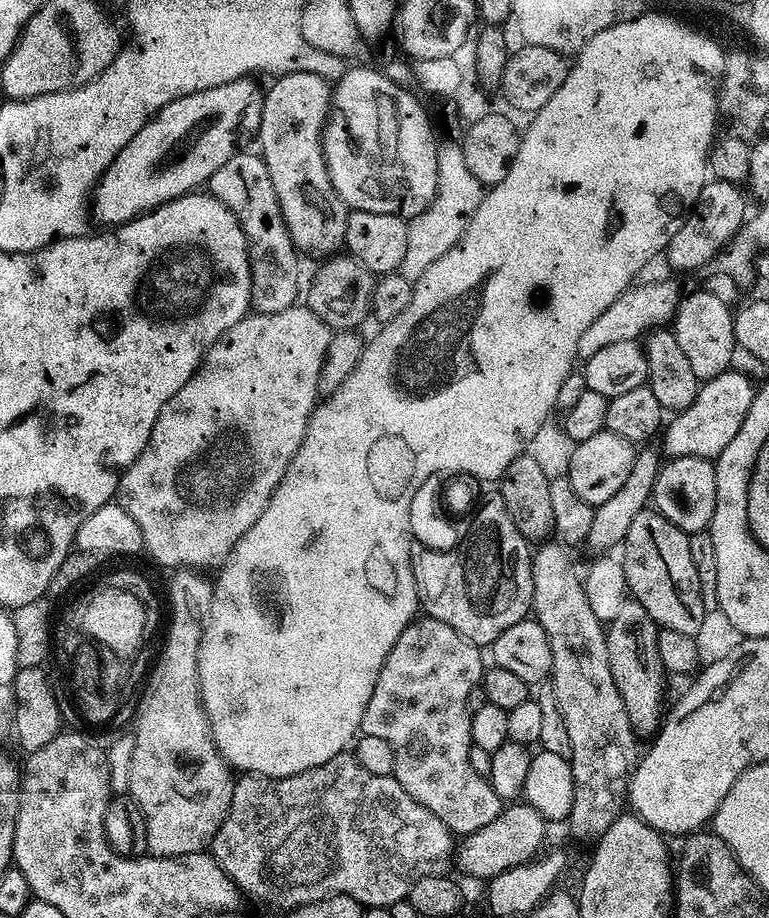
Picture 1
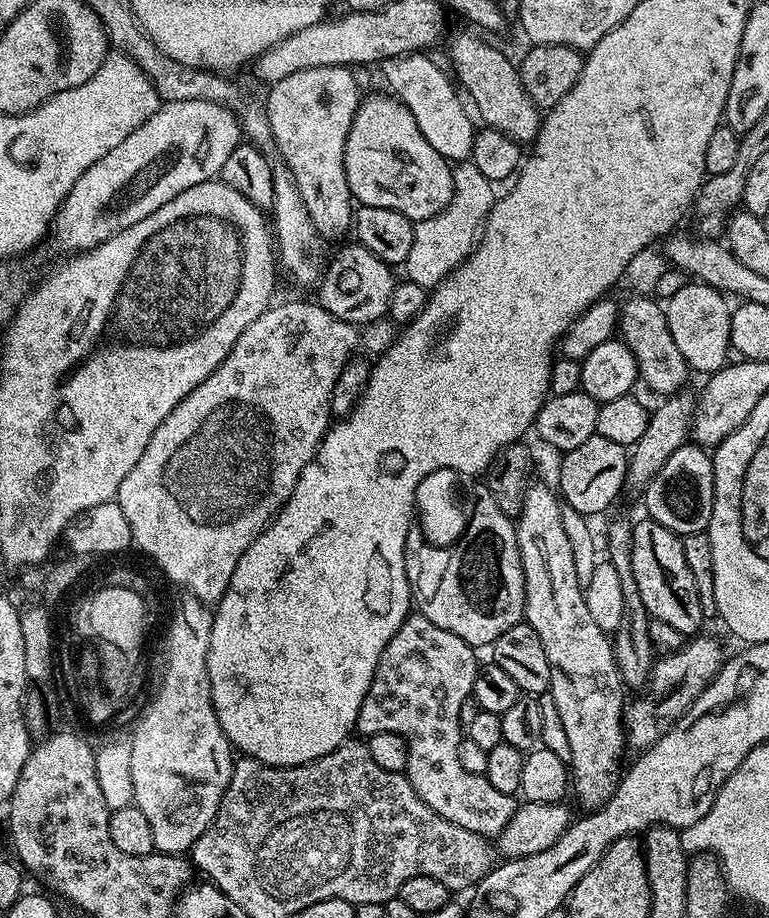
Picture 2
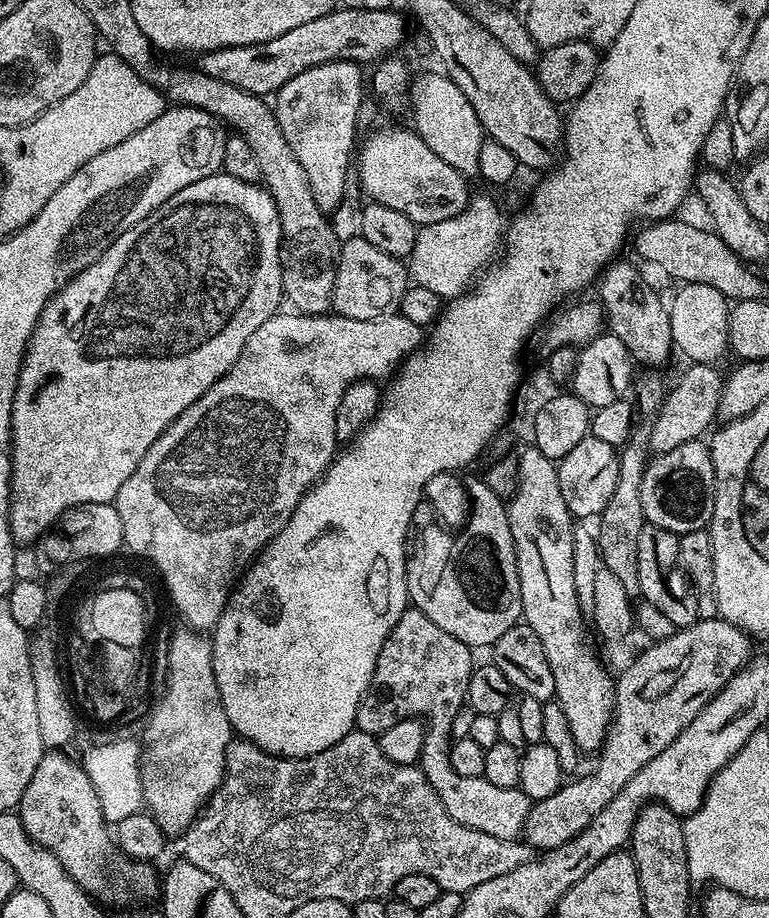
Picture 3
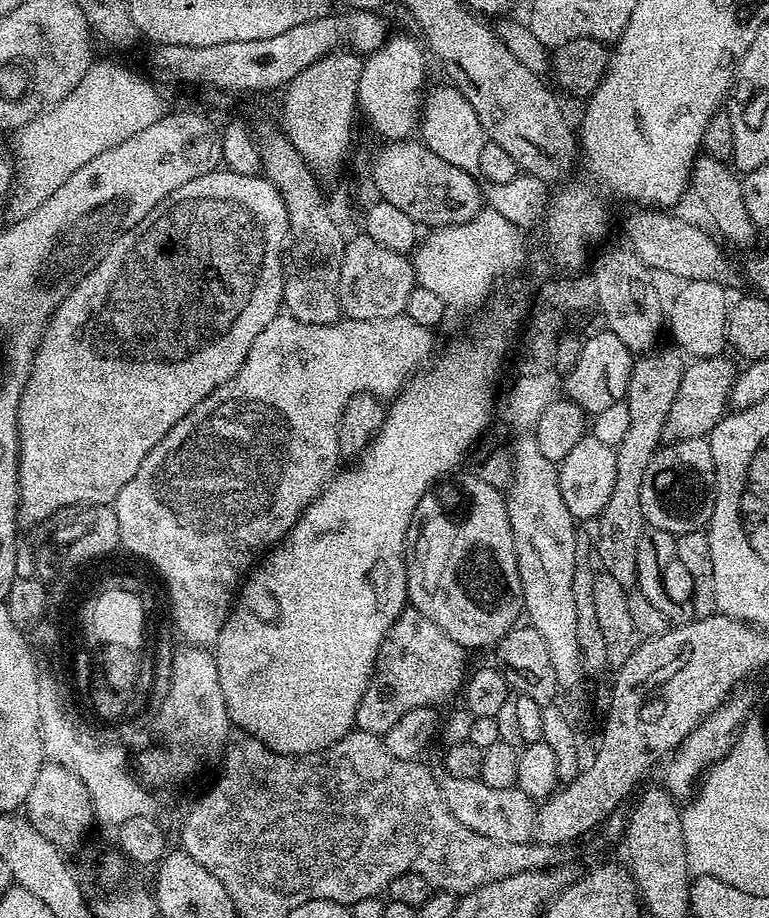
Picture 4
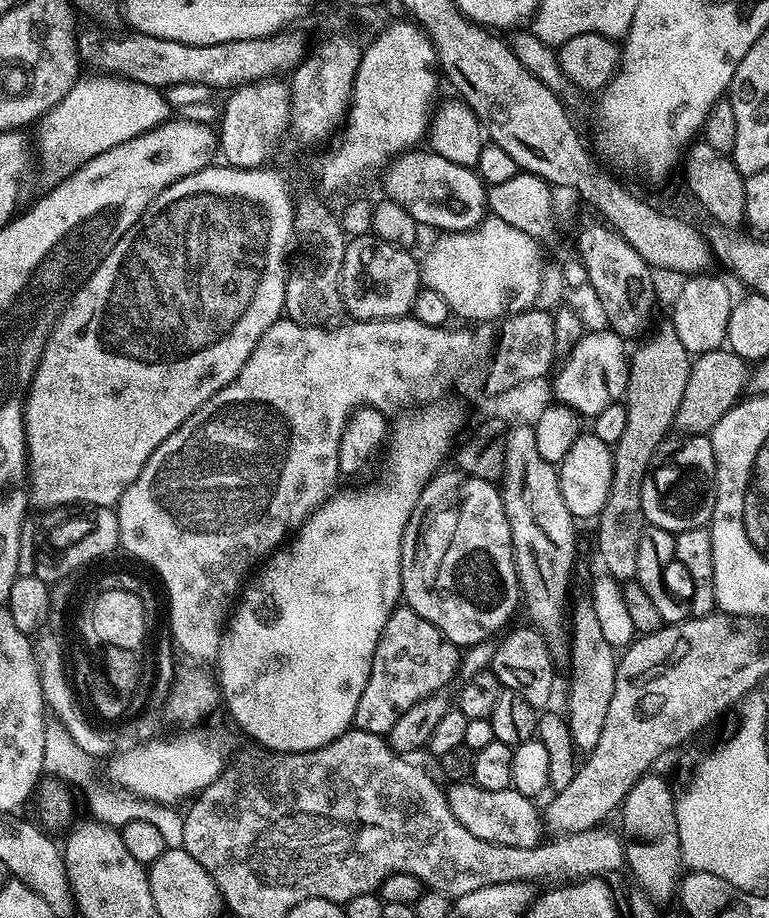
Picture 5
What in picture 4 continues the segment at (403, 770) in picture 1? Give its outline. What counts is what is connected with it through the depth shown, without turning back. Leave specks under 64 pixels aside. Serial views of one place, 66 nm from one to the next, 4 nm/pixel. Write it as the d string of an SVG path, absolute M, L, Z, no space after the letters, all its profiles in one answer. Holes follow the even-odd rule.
M405 606L396 621L388 626L376 655L372 677L358 702L355 727L361 732L383 734L410 710L440 706L443 700L461 691L466 679L466 650L446 630L434 626L426 614ZM444 774L439 777L442 798L448 803L450 814L462 822L474 834L482 834L482 838L494 838L494 842L518 842L527 844L533 839L532 824L536 820L534 801L521 788L494 790L494 786L486 786L480 779L454 778Z

